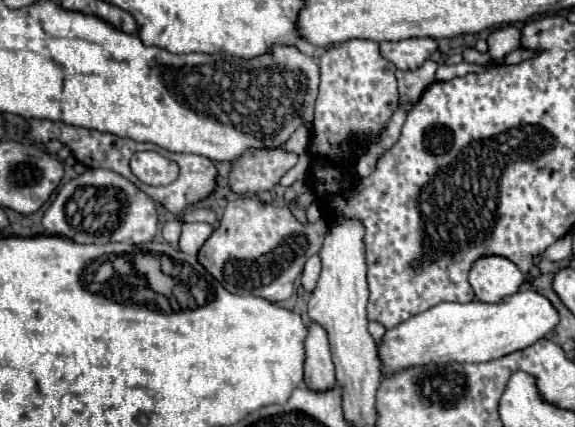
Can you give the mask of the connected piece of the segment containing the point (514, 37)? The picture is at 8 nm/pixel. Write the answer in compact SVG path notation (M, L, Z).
M505 25L505 27L495 29L487 37L491 59L503 59L507 53L515 51L519 47L519 37L521 37L521 33L515 25Z

